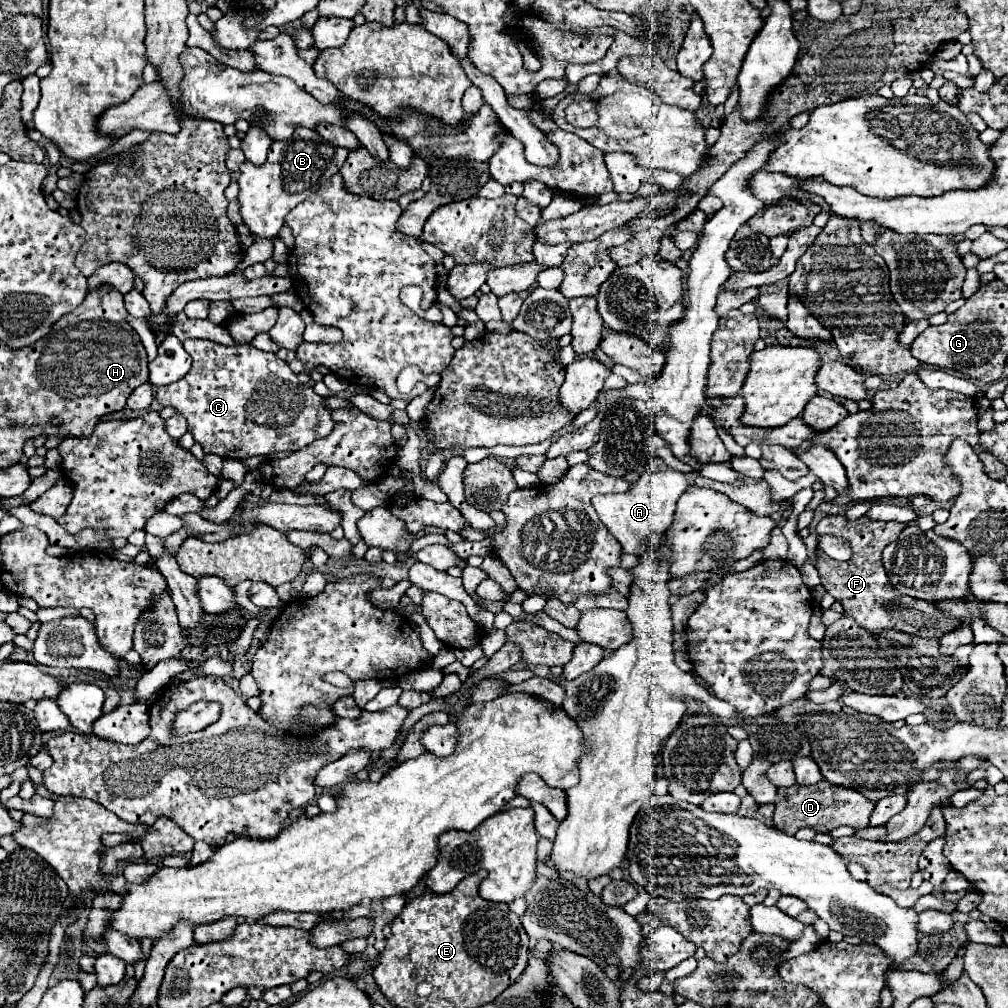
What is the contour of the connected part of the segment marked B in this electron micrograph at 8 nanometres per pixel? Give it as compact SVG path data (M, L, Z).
M298 126L296 134L290 140L272 142L264 166L244 162L244 166L240 166L240 178L238 178L240 186L238 202L242 220L252 232L252 236L274 238L284 226L286 214L302 200L306 200L312 192L316 192L328 178L332 178L344 164L346 156L348 150L324 142L324 138L316 134L316 130Z

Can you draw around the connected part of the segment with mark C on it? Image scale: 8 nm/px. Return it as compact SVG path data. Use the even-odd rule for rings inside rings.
M186 340L184 350L194 360L190 372L172 386L160 386L156 400L162 406L174 406L188 420L188 432L202 444L206 454L220 454L222 458L234 460L268 456L282 450L300 450L332 432L332 410L324 406L324 398L320 398L312 386L302 384L290 366L274 352L262 352L252 344L222 346L210 340Z

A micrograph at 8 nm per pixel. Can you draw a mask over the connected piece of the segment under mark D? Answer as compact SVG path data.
M826 780L812 784L812 786L788 786L778 788L776 796L776 812L774 812L774 824L784 830L786 834L796 834L800 828L814 828L818 832L830 832L838 826L852 826L856 830L868 826L868 818L874 810L874 802L864 798L858 790L852 788L840 788L832 786Z

